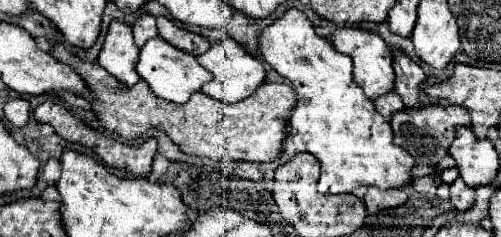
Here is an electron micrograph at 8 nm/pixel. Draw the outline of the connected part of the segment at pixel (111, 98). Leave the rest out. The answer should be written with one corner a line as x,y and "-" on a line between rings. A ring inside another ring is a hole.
87,63
87,87
93,95
93,111
101,125
125,139
137,139
149,129
161,129
169,139
187,155
209,157
213,161
233,159
233,161
255,161
267,163
279,159
283,153
283,141
287,137
285,127
291,117
295,101
295,91
285,83
263,83
247,99
227,105
207,97
205,93
193,93
183,105
169,103
153,95
145,81
133,87
121,85
111,77
101,65

